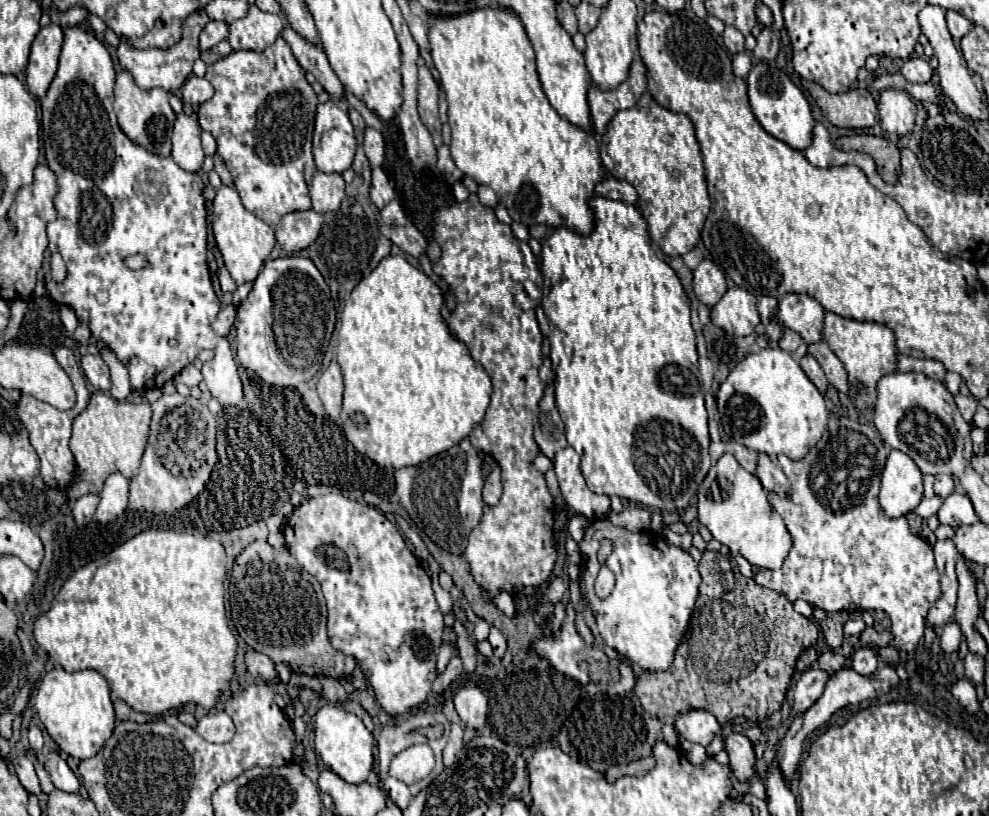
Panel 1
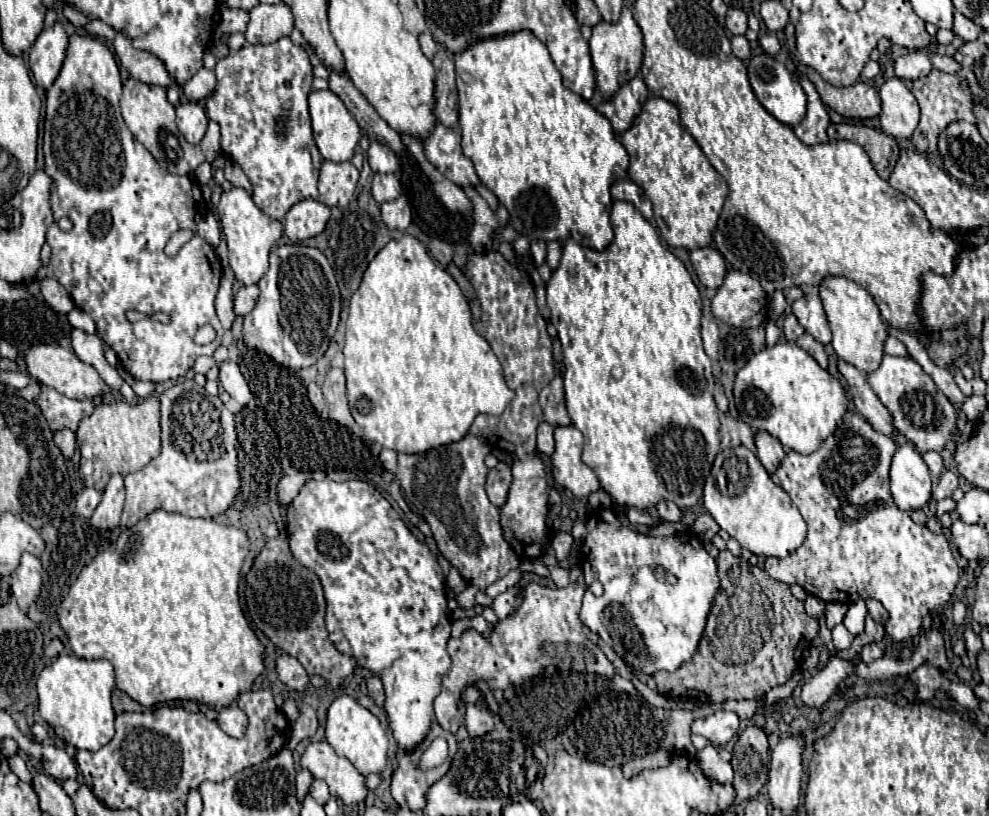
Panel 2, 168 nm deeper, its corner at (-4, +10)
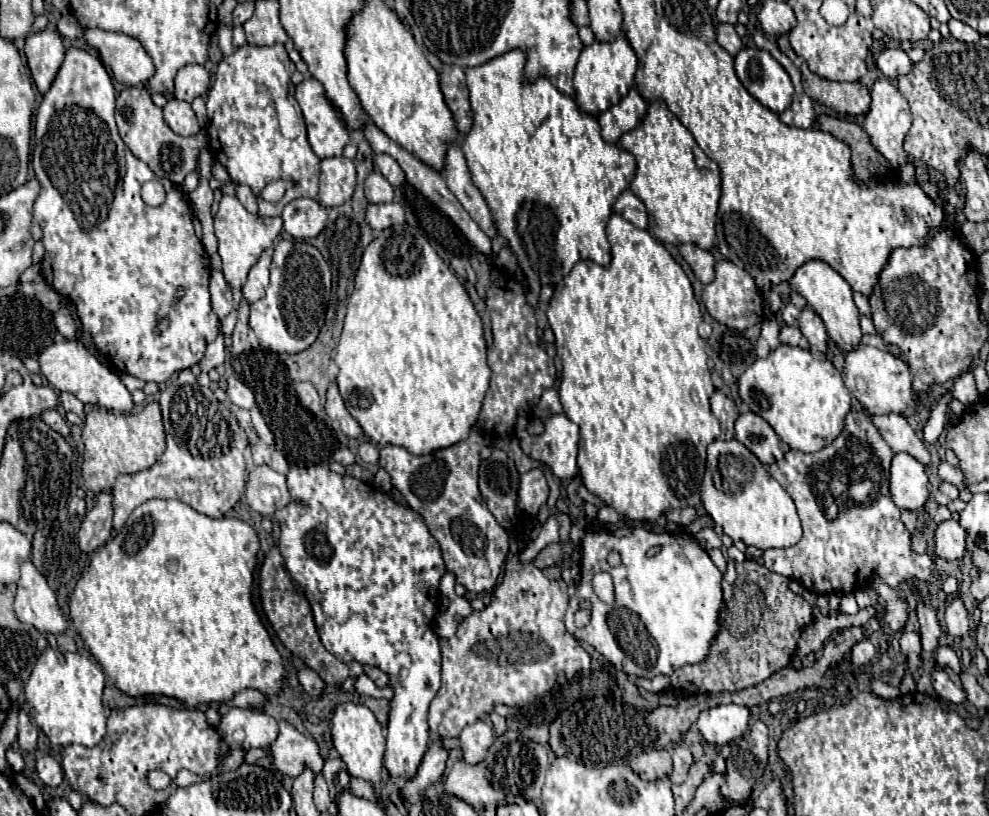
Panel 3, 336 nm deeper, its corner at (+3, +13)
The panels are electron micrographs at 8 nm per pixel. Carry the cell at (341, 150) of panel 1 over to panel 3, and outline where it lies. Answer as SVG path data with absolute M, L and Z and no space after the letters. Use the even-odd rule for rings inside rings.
M306 78L294 90L294 98L302 108L308 128L308 142L318 158L340 156L348 144L348 130L338 110L326 100L316 78Z

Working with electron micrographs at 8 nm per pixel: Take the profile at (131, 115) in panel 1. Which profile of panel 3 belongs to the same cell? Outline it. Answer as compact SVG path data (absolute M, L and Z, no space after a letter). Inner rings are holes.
M128 86L124 88L116 98L116 124L120 130L120 136L128 150L146 162L150 170L158 178L168 178L174 184L182 184L186 174L194 172L198 166L198 154L202 148L206 148L206 136L204 132L198 132L196 136L184 138L178 136L166 126L162 118L162 108L158 108L144 86Z

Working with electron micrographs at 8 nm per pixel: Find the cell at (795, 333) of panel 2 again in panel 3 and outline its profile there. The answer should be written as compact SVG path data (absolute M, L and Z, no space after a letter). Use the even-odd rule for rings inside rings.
M786 304L786 308L782 310L782 318L788 326L796 326L798 324L798 318L800 318L800 308L796 308L794 304Z

